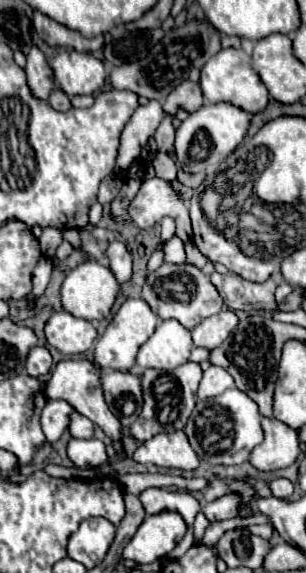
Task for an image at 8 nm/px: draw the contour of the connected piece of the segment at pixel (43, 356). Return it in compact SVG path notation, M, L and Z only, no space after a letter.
M32 347L26 359L26 373L32 377L46 375L52 367L52 357L46 347Z

